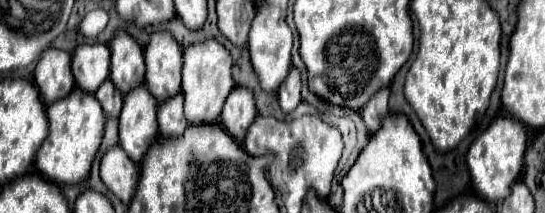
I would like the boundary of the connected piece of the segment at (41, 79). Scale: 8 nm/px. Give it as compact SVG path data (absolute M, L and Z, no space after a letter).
M47 48L35 68L35 84L45 104L65 98L75 88L71 74L71 54L65 50Z

